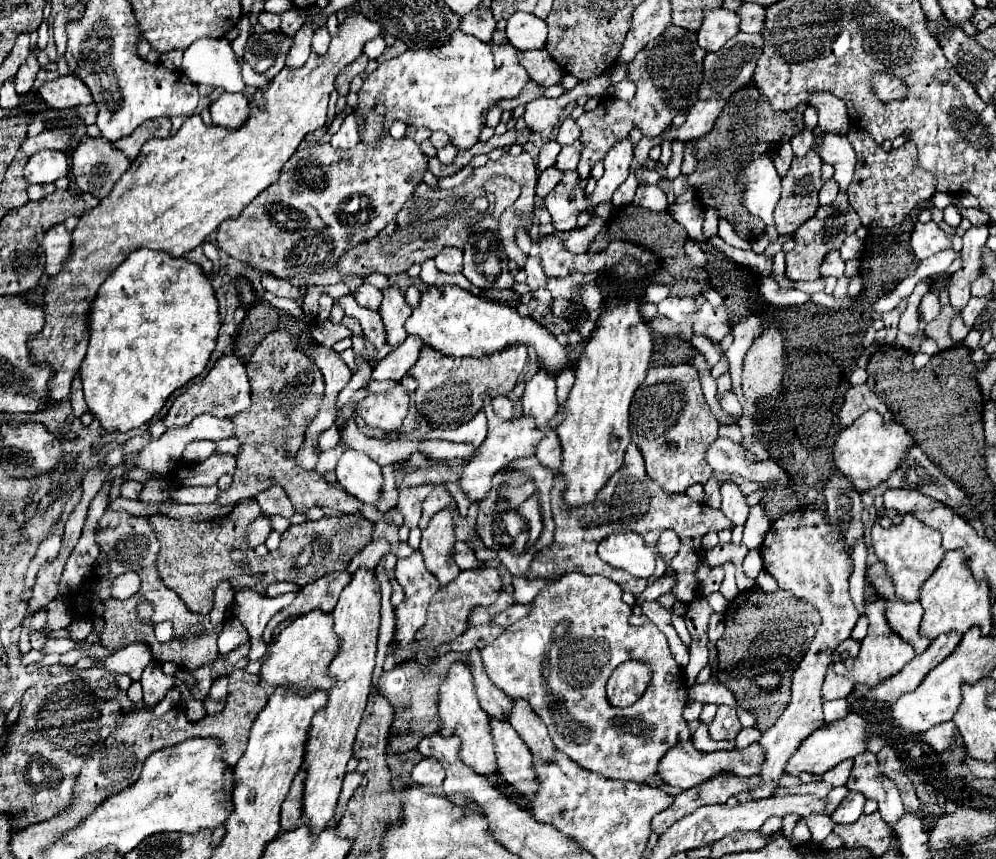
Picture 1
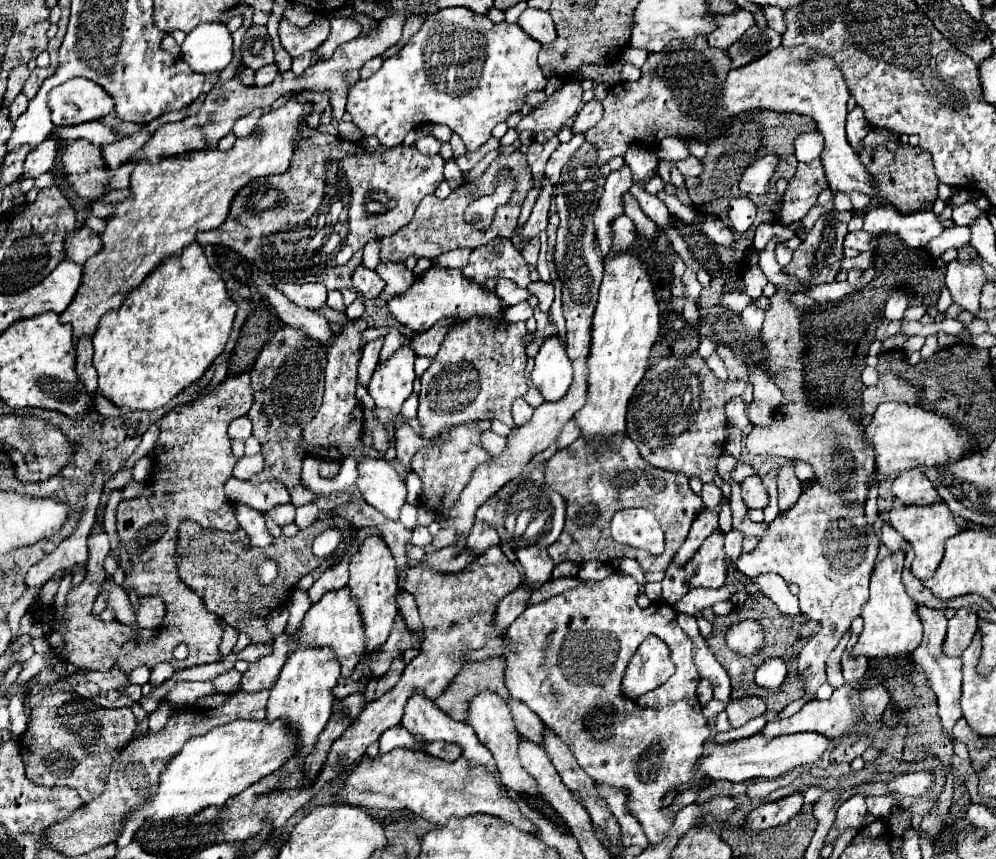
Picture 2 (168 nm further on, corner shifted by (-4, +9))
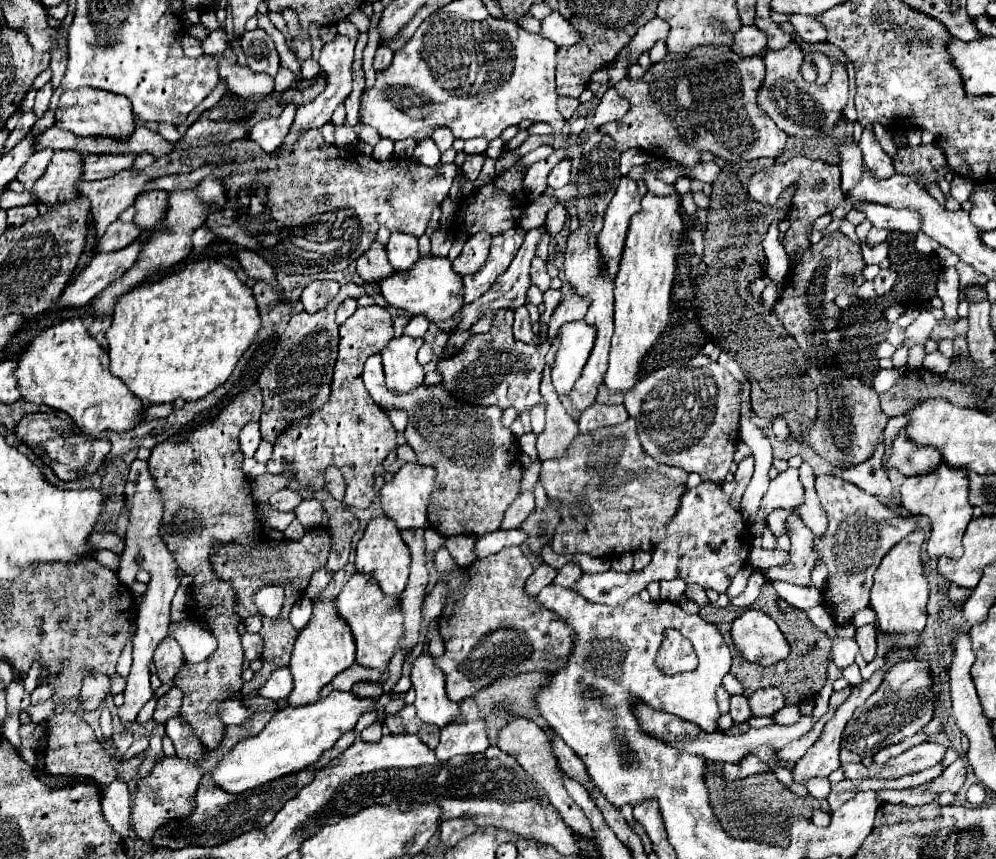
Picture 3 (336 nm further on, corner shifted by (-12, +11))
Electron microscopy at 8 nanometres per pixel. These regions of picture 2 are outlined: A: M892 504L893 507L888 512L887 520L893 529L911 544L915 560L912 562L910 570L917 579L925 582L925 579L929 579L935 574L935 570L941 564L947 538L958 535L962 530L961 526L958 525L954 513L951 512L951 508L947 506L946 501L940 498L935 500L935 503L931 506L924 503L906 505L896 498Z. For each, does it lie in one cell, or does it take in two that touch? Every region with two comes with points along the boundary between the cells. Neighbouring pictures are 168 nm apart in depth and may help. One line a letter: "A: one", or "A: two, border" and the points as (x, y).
A: one

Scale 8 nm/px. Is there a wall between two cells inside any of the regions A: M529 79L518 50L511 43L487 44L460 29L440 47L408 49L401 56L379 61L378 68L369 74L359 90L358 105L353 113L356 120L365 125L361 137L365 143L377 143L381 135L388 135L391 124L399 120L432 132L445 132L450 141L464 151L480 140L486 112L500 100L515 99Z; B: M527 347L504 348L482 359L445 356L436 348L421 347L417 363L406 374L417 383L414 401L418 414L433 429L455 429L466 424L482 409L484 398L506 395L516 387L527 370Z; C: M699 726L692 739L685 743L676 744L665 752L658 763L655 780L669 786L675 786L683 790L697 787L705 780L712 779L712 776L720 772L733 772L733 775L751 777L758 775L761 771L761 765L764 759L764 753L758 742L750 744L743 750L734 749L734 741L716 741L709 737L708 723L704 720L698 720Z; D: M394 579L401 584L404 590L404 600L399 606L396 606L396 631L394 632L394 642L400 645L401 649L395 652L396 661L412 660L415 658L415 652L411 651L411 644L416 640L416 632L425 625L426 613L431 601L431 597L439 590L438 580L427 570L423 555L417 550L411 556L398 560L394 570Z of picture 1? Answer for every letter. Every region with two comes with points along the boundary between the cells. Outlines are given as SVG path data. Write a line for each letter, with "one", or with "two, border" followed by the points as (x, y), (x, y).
A: one
B: one
C: two, border (692, 739), (693, 745), (703, 752), (727, 748), (733, 749)
D: one

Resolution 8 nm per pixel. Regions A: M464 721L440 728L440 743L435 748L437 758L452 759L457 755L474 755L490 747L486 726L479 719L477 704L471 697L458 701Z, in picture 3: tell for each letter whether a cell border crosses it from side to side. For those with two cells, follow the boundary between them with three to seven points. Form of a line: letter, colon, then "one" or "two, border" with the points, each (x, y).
A: one

